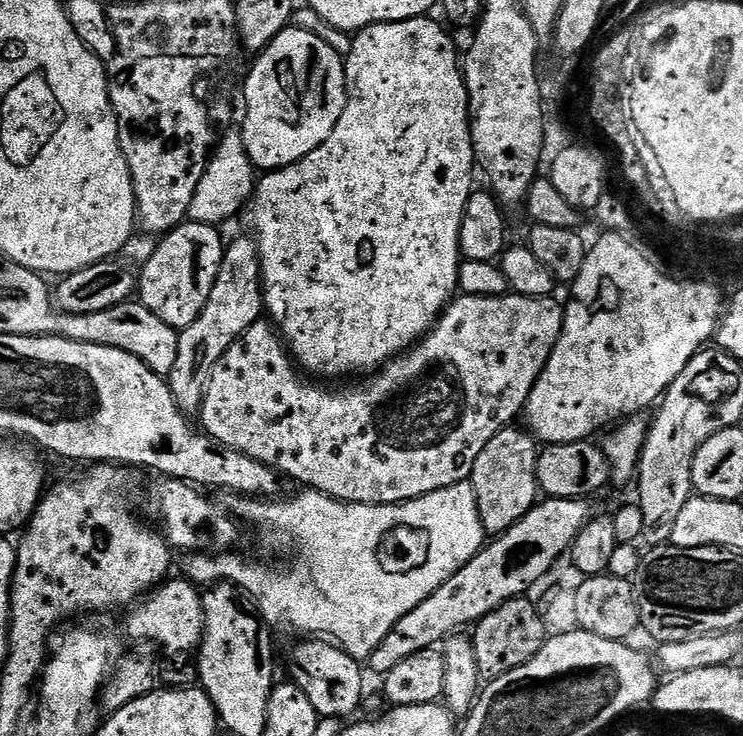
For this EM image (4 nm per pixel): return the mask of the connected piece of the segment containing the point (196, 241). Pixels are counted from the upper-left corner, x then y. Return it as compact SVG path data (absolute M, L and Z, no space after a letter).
M185 222L173 228L159 241L154 256L150 258L138 272L138 300L150 310L150 314L158 314L166 326L177 330L190 326L198 314L202 314L202 306L206 306L206 298L210 298L210 290L214 290L214 278L218 278L218 266L224 257L226 240L220 237L221 229L210 224L193 224Z

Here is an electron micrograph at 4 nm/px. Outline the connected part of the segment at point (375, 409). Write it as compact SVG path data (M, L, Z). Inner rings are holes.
M463 294L457 295L452 303L445 308L439 320L430 329L429 332L424 333L407 352L393 356L383 368L365 375L363 378L357 379L356 385L353 388L328 388L324 389L323 383L317 382L315 379L309 378L307 375L301 374L298 371L297 365L294 363L281 335L276 331L275 327L267 319L262 318L257 324L252 324L250 330L246 330L246 334L242 334L230 346L230 350L226 350L226 354L222 354L222 358L218 358L218 366L214 366L214 374L210 374L210 386L206 386L206 398L200 407L200 415L198 417L199 423L202 422L203 431L212 439L225 444L228 448L234 449L236 452L246 454L251 460L257 460L266 465L267 468L272 468L281 477L287 478L289 476L292 480L297 480L300 486L313 492L321 492L335 500L345 500L351 504L401 504L407 500L413 500L419 496L430 494L434 490L446 490L446 486L454 486L455 484L465 483L471 477L474 470L474 462L478 458L478 454L482 454L482 450L486 450L486 442L490 442L490 438L494 438L496 432L502 431L504 428L509 427L513 423L512 420L516 415L525 411L528 403L528 395L534 386L534 382L538 382L538 378L542 374L542 370L546 366L546 362L550 362L550 354L554 354L554 346L558 346L558 338L562 334L562 326L564 325L564 309L565 305L556 301L552 296L543 296L542 298L530 298L529 296L517 296L515 294L505 294L503 296L465 296Z

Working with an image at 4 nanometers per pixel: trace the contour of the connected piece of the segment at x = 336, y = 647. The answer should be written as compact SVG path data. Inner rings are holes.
M300 638L292 648L291 683L297 684L310 698L314 710L321 718L338 716L352 718L360 699L364 696L364 672L361 661L355 660L339 644L327 638ZM362 668L362 669L360 669ZM364 671L364 672L363 672Z

